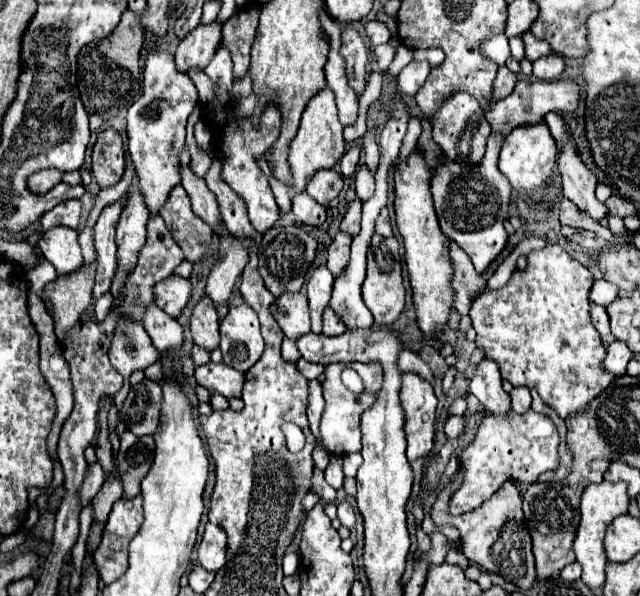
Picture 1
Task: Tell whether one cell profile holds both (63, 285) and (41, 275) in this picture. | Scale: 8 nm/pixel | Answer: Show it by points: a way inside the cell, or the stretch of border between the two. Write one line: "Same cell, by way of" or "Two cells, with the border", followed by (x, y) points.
Two cells, with the border (51, 314), (53, 307), (45, 294), (45, 287), (46, 284), (54, 282), (59, 275)

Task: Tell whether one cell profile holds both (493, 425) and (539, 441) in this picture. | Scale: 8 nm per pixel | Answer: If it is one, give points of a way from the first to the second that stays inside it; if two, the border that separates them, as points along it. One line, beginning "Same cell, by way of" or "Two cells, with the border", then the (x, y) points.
Same cell, by way of (529, 452), (536, 446)

